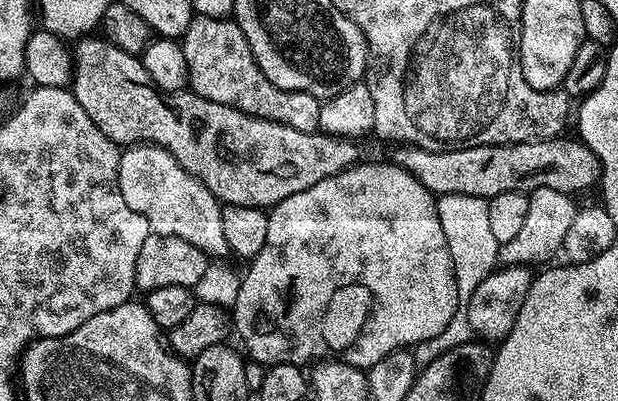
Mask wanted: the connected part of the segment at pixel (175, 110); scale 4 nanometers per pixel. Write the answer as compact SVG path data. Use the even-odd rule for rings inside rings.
M85 36L74 46L71 50L71 89L83 112L95 120L99 132L103 132L118 146L138 143L161 146L222 204L272 208L287 200L287 196L295 196L295 192L303 192L311 188L311 184L327 180L327 176L351 170L362 161L361 150L357 147L360 145L352 138L336 138L333 134L320 132L299 132L282 122L256 118L227 104L215 104L215 100L200 98L188 88L175 92L160 90L155 80L147 76L147 68L143 68L138 55L123 52L123 48L118 46L110 46L104 37Z

